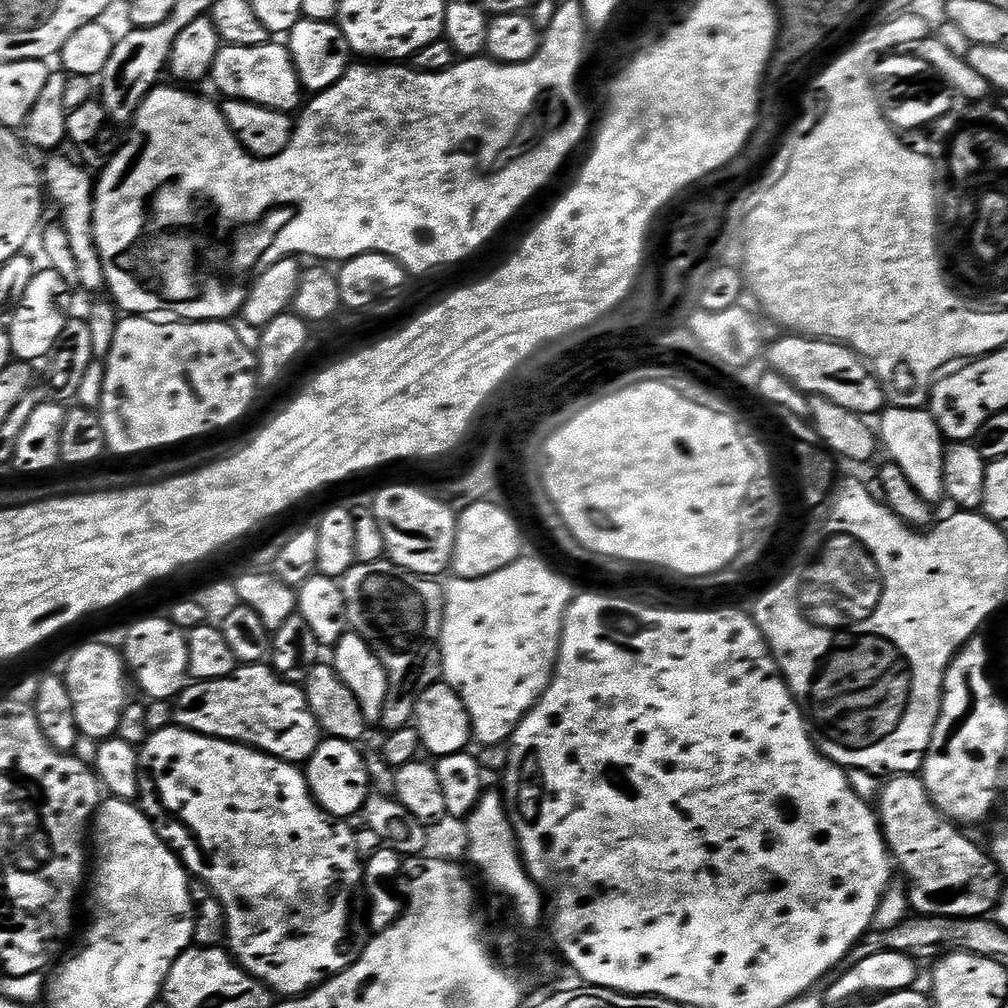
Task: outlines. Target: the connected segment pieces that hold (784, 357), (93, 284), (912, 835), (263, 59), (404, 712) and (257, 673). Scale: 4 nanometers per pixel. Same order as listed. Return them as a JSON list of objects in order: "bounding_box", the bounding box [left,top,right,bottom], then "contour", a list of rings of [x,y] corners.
[{"bounding_box":[766,334,886,418],"contour":[[[784,334],[781,340],[766,348],[767,367],[781,372],[795,388],[805,394],[821,396],[865,418],[884,412],[886,397],[880,379],[861,357],[847,344],[834,340],[822,340],[803,334]]]},{"bounding_box":[44,156,105,292],"contour":[[[58,156],[44,165],[44,180],[49,195],[60,207],[59,219],[62,221],[66,234],[70,238],[70,250],[74,250],[74,258],[78,262],[78,284],[88,292],[105,291],[104,267],[100,261],[100,251],[94,238],[92,215],[94,214],[95,183],[93,177],[72,161]]]},{"bounding_box":[878,774,1001,918],"contour":[[[896,774],[883,781],[878,797],[878,819],[891,863],[895,867],[897,864],[901,874],[908,879],[906,900],[913,913],[922,916],[979,916],[984,918],[995,909],[998,903],[998,893],[1001,891],[997,869],[990,863],[987,855],[984,857],[980,853],[979,846],[970,837],[963,836],[960,833],[963,831],[933,806],[923,779],[919,775]]]},{"bounding_box":[210,42,302,114],"contour":[[[269,42],[249,48],[233,44],[221,47],[220,53],[214,58],[210,80],[211,83],[216,83],[221,97],[230,100],[245,100],[247,104],[261,104],[264,108],[289,114],[295,113],[302,104],[300,79],[292,54],[283,43]]]},{"bounding_box":[340,558,444,733],"contour":[[[387,558],[369,564],[353,564],[340,580],[340,589],[346,598],[351,631],[357,632],[375,650],[388,671],[388,701],[380,719],[383,731],[390,733],[407,728],[416,718],[416,699],[442,676],[440,635],[444,621],[444,589],[435,579],[414,574]]]},{"bounding_box":[174,663,322,766],"contour":[[[267,663],[246,664],[237,667],[236,671],[226,678],[218,678],[217,680],[197,680],[189,683],[184,691],[181,692],[179,696],[175,697],[174,720],[179,727],[190,730],[191,732],[197,732],[203,736],[213,736],[215,740],[234,740],[237,744],[247,744],[248,747],[256,749],[257,752],[264,752],[267,756],[276,756],[279,760],[286,760],[289,764],[297,766],[303,765],[310,759],[322,739],[320,723],[316,721],[316,715],[310,710],[303,687],[301,687],[299,683],[282,679],[282,677],[277,674],[276,669],[269,666]]]}]

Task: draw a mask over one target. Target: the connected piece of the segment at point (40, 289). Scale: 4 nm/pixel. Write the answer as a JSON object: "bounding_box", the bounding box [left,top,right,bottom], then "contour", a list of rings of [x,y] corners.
{"bounding_box":[7,271,72,362],"contour":[[[37,271],[30,286],[26,286],[26,294],[7,325],[15,359],[37,362],[36,360],[42,359],[43,356],[44,359],[51,357],[70,319],[68,307],[72,304],[72,292],[68,288],[71,288],[69,281],[63,280],[57,272]]]}

